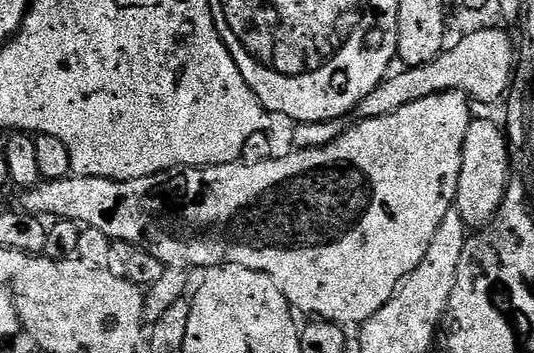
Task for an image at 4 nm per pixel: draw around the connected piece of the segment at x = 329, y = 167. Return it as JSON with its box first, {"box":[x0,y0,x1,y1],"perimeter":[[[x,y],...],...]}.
{"box":[21,92,472,326],"perimeter":[[[437,92],[434,96],[420,98],[420,102],[412,102],[387,116],[355,123],[355,128],[354,125],[347,127],[342,137],[333,140],[323,148],[290,150],[287,156],[280,158],[278,156],[260,162],[256,166],[235,162],[216,164],[209,168],[179,168],[172,172],[162,172],[159,176],[136,178],[135,180],[109,180],[108,178],[71,174],[65,180],[43,182],[37,188],[29,189],[23,195],[26,197],[23,198],[21,207],[33,216],[41,218],[56,216],[52,218],[57,218],[59,221],[70,220],[79,226],[95,228],[112,242],[140,246],[148,250],[152,258],[156,258],[170,270],[191,270],[190,268],[213,270],[229,266],[263,272],[265,276],[271,276],[274,279],[276,286],[282,291],[291,308],[299,313],[307,312],[310,318],[324,320],[328,324],[362,326],[395,296],[402,282],[420,266],[440,224],[444,222],[445,215],[455,207],[458,199],[464,134],[468,134],[468,126],[472,119],[470,107],[472,104],[465,92]]]}

